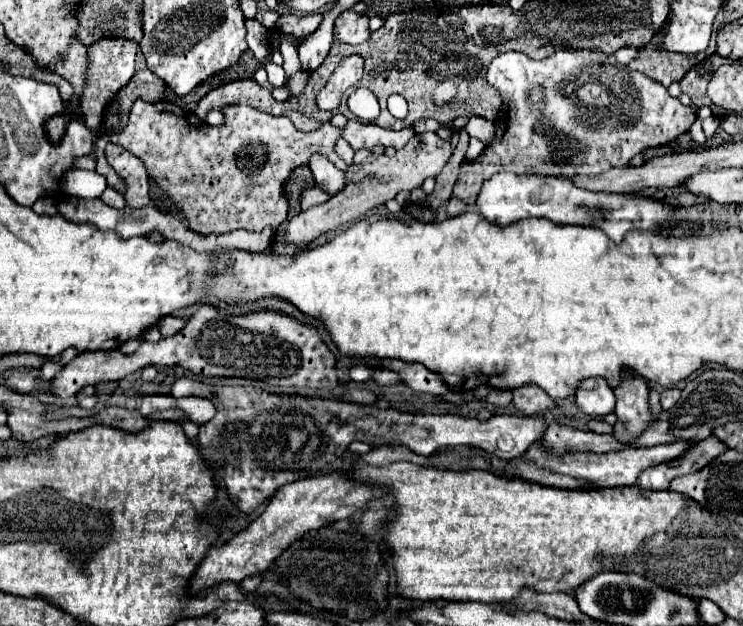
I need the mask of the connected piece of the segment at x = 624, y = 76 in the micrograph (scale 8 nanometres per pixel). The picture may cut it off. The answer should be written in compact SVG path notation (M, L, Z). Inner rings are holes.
M557 51L543 61L533 61L523 53L501 53L497 55L487 71L487 81L501 93L503 107L495 121L497 135L489 147L475 161L463 161L461 175L455 183L455 197L465 201L467 205L475 205L475 199L481 191L481 185L495 173L529 173L539 171L543 175L599 175L603 171L615 167L627 167L629 159L641 153L647 147L661 147L675 141L681 133L689 131L693 121L697 119L697 111L693 107L681 105L679 99L671 97L669 91L649 79L647 75L639 75L637 71L629 71L627 67L609 65L603 61L591 61L591 55L605 55L601 51ZM591 67L599 67L599 81L591 83ZM543 87L545 103L529 103L529 89ZM567 145L573 151L571 161L557 163L557 147Z

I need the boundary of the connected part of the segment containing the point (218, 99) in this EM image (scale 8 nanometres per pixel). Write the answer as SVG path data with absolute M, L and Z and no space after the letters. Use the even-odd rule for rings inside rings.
M237 79L231 83L225 83L213 91L209 91L197 105L195 115L199 119L205 119L205 113L209 109L219 109L225 103L247 103L253 109L271 113L273 105L276 105L275 99L271 97L269 89L261 87L255 79Z

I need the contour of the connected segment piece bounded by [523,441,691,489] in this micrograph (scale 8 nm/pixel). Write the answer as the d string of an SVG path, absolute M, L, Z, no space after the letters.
M675 441L675 443L667 443L667 445L655 445L655 447L625 447L619 451L609 451L609 453L579 453L579 455L563 455L563 457L553 457L547 455L543 451L543 447L539 447L539 443L533 443L527 453L523 455L527 461L533 461L539 467L557 471L557 473L565 473L577 479L587 479L597 483L597 487L619 487L619 485L635 485L637 477L641 471L659 465L659 463L667 463L673 461L677 457L681 457L691 443L685 441Z

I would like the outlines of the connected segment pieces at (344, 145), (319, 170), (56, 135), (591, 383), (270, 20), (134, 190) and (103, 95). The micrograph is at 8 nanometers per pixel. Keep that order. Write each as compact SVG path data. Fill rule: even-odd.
M337 139L337 143L335 143L335 153L337 153L347 165L351 165L353 155L355 155L355 151L351 149L351 145L349 145L345 139Z
M315 153L315 155L311 155L307 165L313 173L317 187L321 187L323 191L329 191L329 193L339 193L345 187L345 173L339 171L333 163L331 165L327 165L327 163L331 163L331 161L325 155Z
M55 115L45 121L45 131L47 131L47 137L51 139L51 143L59 143L59 139L63 135L63 125L67 125L67 115Z
M585 379L579 385L575 401L585 415L609 415L615 407L613 389L603 379Z
M259 9L255 19L260 22L266 28L272 28L275 26L277 19L280 15L275 11L270 11L266 9Z
M109 143L105 147L105 157L109 165L125 179L127 193L125 199L129 207L145 207L151 205L151 193L149 193L149 177L145 171L145 165L139 157L135 157L125 147Z
M101 39L99 43L93 43L89 47L89 63L87 63L87 83L79 97L79 113L81 119L85 119L85 125L93 131L99 129L103 107L109 103L111 95L125 87L135 73L135 53L137 43L131 43L129 39Z

